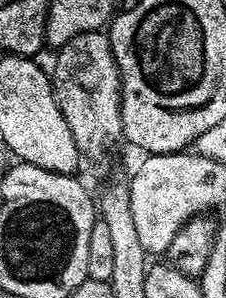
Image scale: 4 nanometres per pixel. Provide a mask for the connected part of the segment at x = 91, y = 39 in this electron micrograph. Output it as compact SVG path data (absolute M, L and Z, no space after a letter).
M107 32L79 33L55 50L56 66L50 69L54 99L81 158L104 161L116 144L121 144L124 128L120 110L120 72L108 42Z

